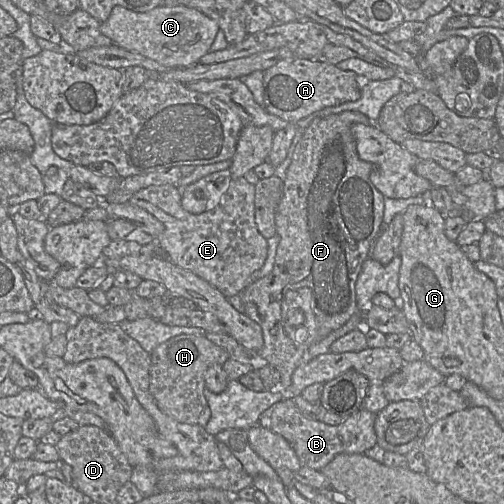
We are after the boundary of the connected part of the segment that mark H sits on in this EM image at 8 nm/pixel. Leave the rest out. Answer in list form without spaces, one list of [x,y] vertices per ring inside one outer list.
[[[178,335],[160,344],[150,358],[149,390],[159,409],[178,422],[205,427],[211,417],[204,395],[205,372],[211,365],[223,366],[228,352],[204,335]]]

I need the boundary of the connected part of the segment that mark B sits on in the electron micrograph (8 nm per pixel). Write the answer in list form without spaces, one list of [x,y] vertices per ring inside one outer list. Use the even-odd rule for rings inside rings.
[[[285,397],[265,410],[259,423],[262,427],[281,435],[287,440],[302,466],[322,471],[338,454],[365,454],[377,444],[374,430],[376,414],[363,408],[344,419],[336,426],[304,417],[294,405],[291,397]]]

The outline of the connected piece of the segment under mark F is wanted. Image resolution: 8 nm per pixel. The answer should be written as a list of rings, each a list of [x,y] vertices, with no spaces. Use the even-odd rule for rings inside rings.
[[[345,111],[315,119],[304,131],[296,145],[292,160],[283,180],[283,193],[275,214],[276,234],[280,241],[276,250],[272,272],[248,285],[239,295],[244,313],[258,323],[263,332],[264,345],[257,354],[254,371],[263,381],[265,389],[289,391],[294,371],[303,363],[303,347],[295,343],[291,335],[296,332],[295,324],[300,320],[282,318],[282,300],[288,290],[309,288],[311,307],[317,323],[317,341],[344,325],[358,311],[356,281],[369,250],[383,231],[384,195],[370,180],[374,165],[360,159],[356,142],[351,132],[354,124],[371,123],[364,114]]]

